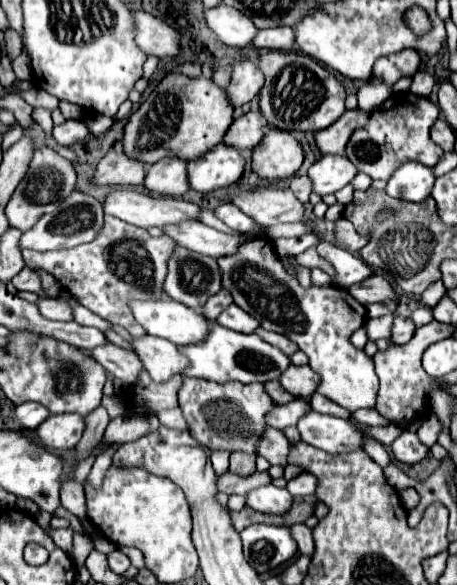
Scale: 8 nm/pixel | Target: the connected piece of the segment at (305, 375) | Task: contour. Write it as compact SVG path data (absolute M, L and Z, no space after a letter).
M289 366L285 374L279 378L281 386L291 392L297 398L309 398L317 386L319 386L319 376L311 370L311 366Z

